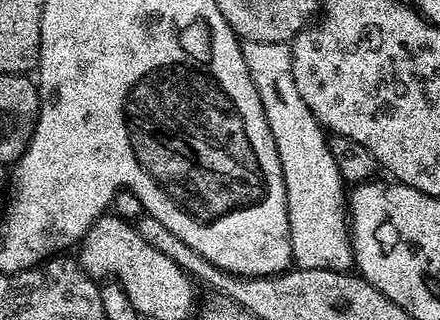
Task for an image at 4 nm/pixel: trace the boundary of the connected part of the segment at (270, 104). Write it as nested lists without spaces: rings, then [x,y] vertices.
[[[242,42],[244,64],[248,64],[248,72],[256,84],[256,92],[260,96],[260,104],[264,108],[264,116],[268,120],[268,128],[272,132],[272,140],[276,140],[276,148],[280,156],[280,168],[286,185],[286,203],[288,204],[288,220],[290,221],[290,243],[294,253],[294,262],[303,270],[341,270],[349,271],[354,266],[354,247],[350,240],[348,225],[348,194],[340,172],[336,168],[336,160],[332,160],[327,131],[315,120],[312,112],[300,100],[300,92],[296,92],[296,80],[292,76],[292,56],[289,45],[260,44],[259,42]]]

